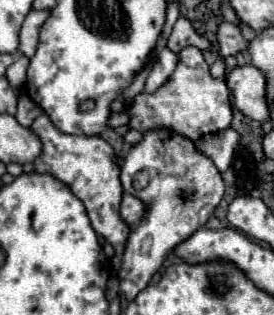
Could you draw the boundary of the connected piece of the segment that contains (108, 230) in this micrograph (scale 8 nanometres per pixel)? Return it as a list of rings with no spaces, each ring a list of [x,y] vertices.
[[[39,115],[31,129],[39,135],[43,141],[43,153],[35,161],[35,171],[37,173],[49,173],[61,183],[65,183],[71,193],[85,205],[87,217],[95,229],[97,235],[105,237],[113,247],[115,247],[115,257],[111,259],[113,269],[121,269],[121,255],[123,247],[129,235],[129,225],[119,215],[119,203],[123,197],[123,187],[119,181],[119,165],[115,161],[115,153],[107,141],[101,137],[77,137],[77,135],[67,135],[61,133],[47,115]]]

